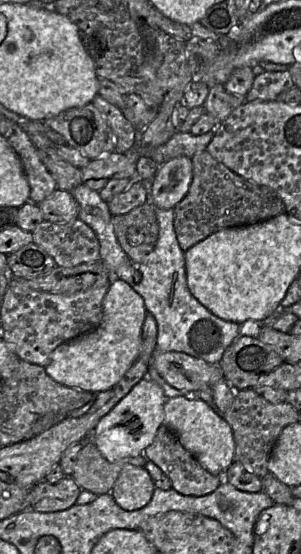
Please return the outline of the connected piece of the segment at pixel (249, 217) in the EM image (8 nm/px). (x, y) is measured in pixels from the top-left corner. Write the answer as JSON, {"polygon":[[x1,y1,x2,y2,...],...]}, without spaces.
{"polygon":[[206,150,192,157,192,166,189,190,173,208,174,229,184,252,220,230,255,224,285,213,285,205,274,190,235,174]]}

